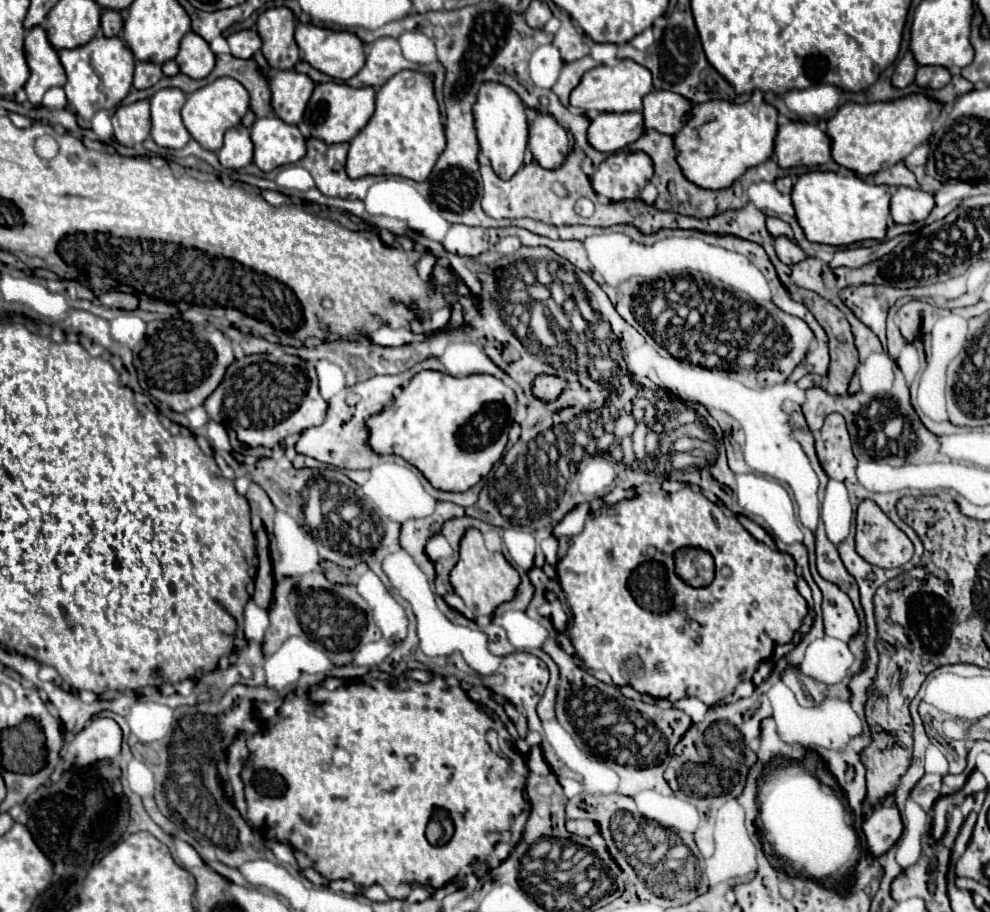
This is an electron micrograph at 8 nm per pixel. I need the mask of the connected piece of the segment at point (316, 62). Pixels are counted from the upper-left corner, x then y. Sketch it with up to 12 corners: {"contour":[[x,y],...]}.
{"contour":[[296,27],[302,59],[332,79],[364,67],[354,33]]}

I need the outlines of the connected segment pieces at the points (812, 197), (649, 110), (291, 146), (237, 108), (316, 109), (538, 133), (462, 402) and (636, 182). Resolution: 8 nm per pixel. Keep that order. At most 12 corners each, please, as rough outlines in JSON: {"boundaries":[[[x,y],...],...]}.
{"boundaries":[[[816,171],[792,189],[812,243],[882,241],[890,189]],[[672,91],[644,97],[644,129],[674,135],[686,103]],[[274,115],[250,127],[254,165],[264,173],[306,155],[300,129]],[[230,77],[188,95],[182,119],[208,151],[248,111],[248,91]],[[320,83],[302,123],[328,145],[348,143],[374,113],[372,87]],[[536,115],[528,143],[534,161],[558,169],[568,133],[552,115]],[[420,371],[368,445],[464,493],[508,443],[514,391]],[[618,151],[592,177],[598,195],[638,199],[654,165],[646,153]]]}

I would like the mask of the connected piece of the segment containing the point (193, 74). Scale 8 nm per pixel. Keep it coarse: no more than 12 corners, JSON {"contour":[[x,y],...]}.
{"contour":[[184,35],[176,55],[180,73],[204,79],[214,53],[200,35]]}

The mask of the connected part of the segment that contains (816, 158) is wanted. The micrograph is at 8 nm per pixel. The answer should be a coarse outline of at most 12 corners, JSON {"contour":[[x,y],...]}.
{"contour":[[782,123],[772,157],[782,169],[830,161],[816,123]]}

